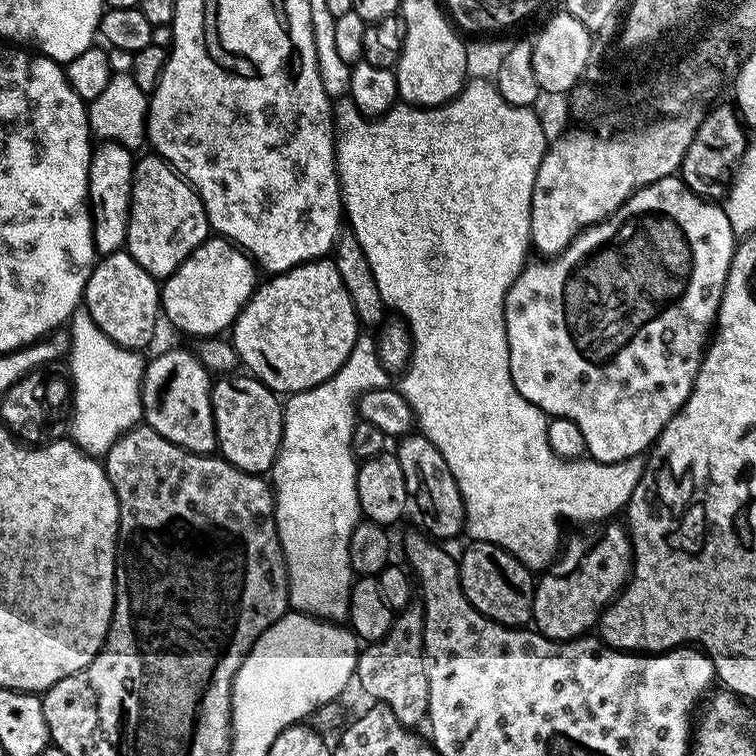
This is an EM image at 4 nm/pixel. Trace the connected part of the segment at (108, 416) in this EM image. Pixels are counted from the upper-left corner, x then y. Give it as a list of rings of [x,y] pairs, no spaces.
[[[76,309],[70,321],[70,343],[66,364],[72,367],[70,383],[74,393],[74,411],[70,436],[82,451],[103,454],[114,446],[122,433],[137,427],[142,420],[140,383],[144,380],[145,361],[139,351],[118,346],[90,318],[88,309]]]

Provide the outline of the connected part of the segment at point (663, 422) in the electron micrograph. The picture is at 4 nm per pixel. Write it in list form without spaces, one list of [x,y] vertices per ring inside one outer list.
[[[673,174],[638,189],[608,219],[591,224],[578,233],[567,250],[559,256],[537,259],[537,264],[525,263],[524,269],[520,271],[518,278],[514,278],[504,299],[510,378],[518,394],[522,394],[522,398],[541,408],[549,417],[561,416],[574,422],[574,426],[582,430],[587,455],[593,460],[618,462],[625,460],[627,456],[638,456],[651,449],[661,430],[670,422],[670,418],[688,401],[688,395],[700,369],[700,362],[704,358],[706,345],[710,340],[710,333],[716,323],[716,312],[720,309],[724,283],[728,281],[730,262],[737,243],[738,237],[732,233],[730,218],[726,218],[723,207],[719,203],[705,200],[681,180],[679,175]]]

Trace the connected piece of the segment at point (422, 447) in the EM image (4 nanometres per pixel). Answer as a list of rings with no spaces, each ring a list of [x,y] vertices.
[[[408,434],[395,445],[398,466],[402,466],[402,475],[406,477],[406,490],[409,501],[420,511],[423,531],[440,542],[448,542],[451,536],[465,531],[464,503],[458,490],[458,482],[454,482],[454,474],[450,474],[450,466],[446,466],[446,458],[423,434]]]

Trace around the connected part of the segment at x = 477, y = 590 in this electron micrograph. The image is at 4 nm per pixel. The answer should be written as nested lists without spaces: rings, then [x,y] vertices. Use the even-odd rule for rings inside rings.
[[[472,540],[464,553],[459,553],[460,588],[466,598],[481,612],[508,628],[523,628],[532,619],[532,595],[536,593],[533,573],[518,558],[490,542]]]

